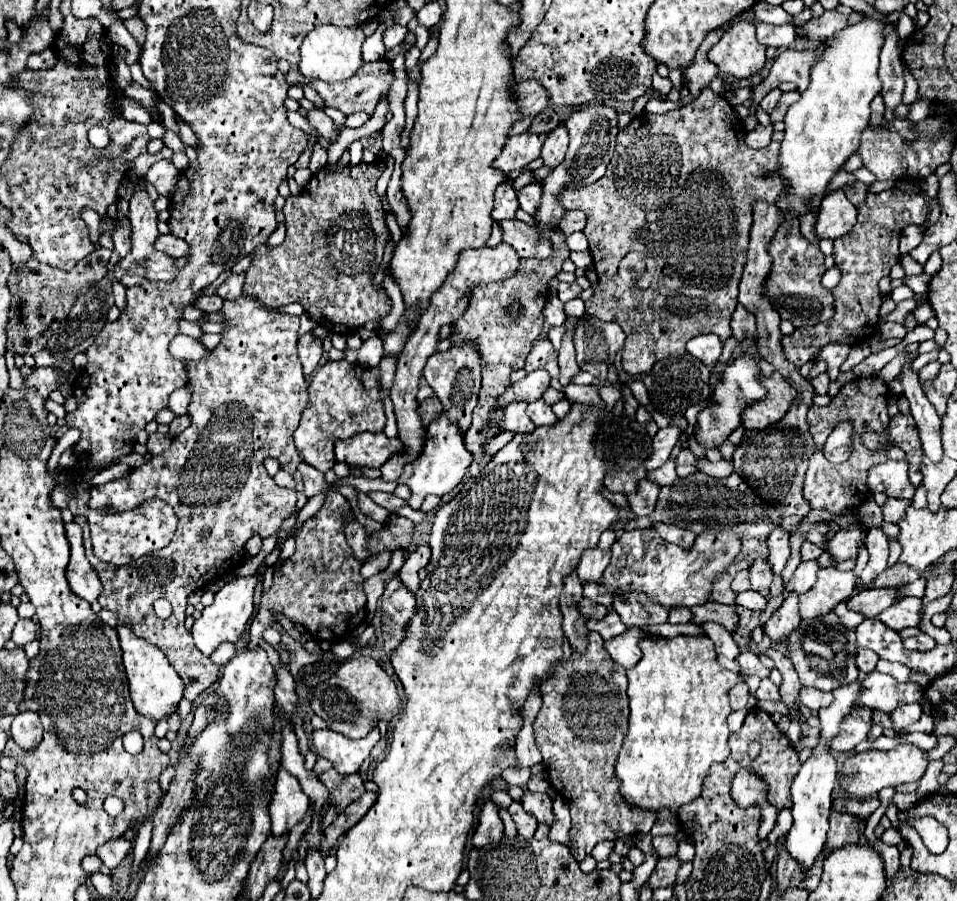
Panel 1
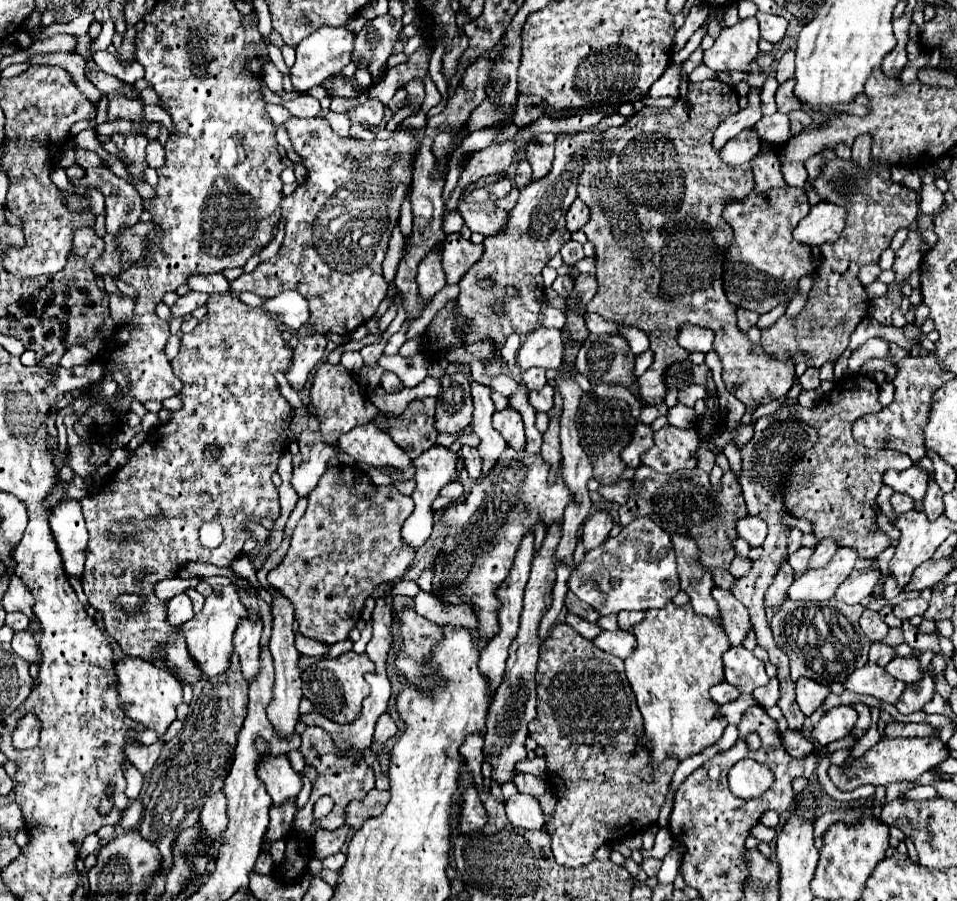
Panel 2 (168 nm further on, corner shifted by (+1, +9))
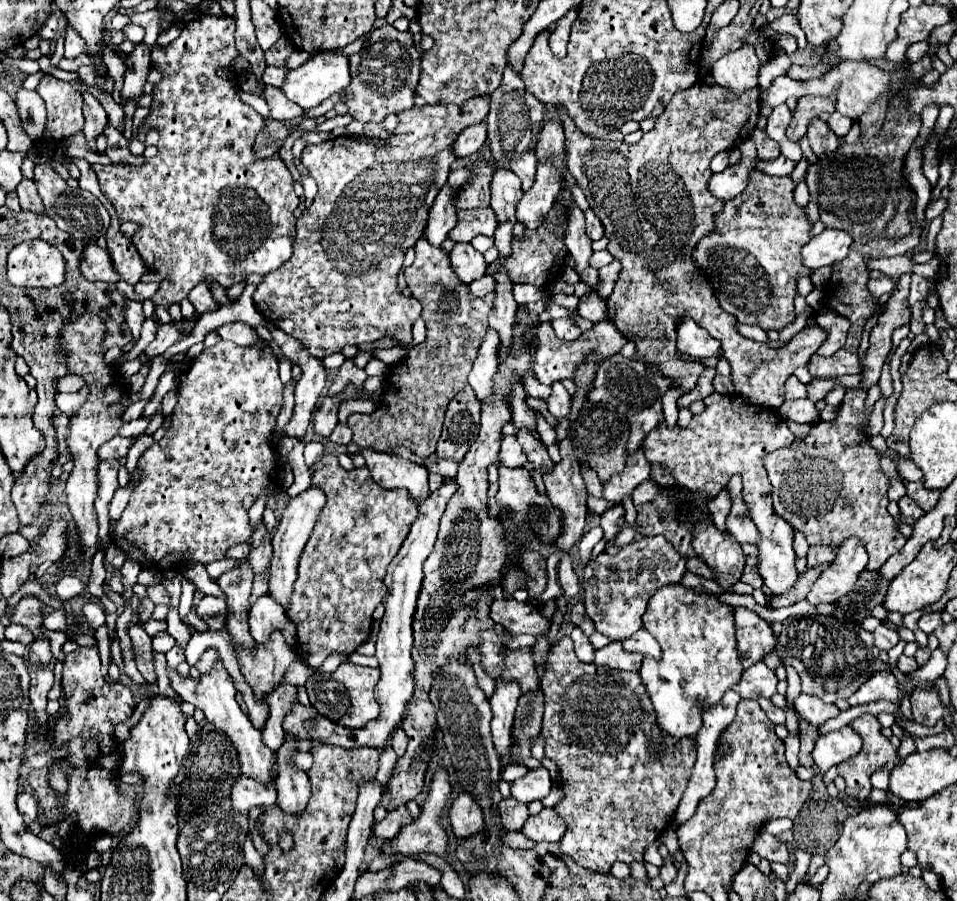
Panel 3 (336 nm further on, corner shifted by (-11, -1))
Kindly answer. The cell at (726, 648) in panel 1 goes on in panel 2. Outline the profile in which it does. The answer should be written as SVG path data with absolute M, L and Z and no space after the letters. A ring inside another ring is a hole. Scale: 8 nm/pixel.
M671 535L671 543L677 555L681 589L689 595L689 603L695 613L719 619L719 607L711 597L711 589L715 587L711 573L699 561L699 545L691 535Z

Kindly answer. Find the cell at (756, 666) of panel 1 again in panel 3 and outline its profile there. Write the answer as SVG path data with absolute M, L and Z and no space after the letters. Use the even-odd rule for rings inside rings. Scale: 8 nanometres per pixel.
M755 663L747 671L743 671L741 681L733 687L743 699L759 699L773 697L777 693L777 677L775 671L765 663Z

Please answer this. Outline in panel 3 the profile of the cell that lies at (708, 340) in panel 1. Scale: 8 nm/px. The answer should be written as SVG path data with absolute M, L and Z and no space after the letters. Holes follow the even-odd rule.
M685 315L677 327L677 349L681 353L693 355L693 357L713 357L721 349L721 343L713 339L703 327L699 327L691 317Z

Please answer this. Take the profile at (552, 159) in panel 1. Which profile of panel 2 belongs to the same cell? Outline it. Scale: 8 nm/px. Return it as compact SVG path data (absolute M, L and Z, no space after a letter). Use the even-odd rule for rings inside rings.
M541 133L527 145L527 161L533 167L533 179L541 179L551 171L555 159L555 135Z

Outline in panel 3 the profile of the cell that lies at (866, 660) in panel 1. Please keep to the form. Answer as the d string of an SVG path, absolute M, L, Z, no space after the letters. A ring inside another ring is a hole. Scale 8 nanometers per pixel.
M901 655L899 657L899 661L897 661L897 669L901 671L901 673L913 673L915 669L919 669L919 665L917 665L917 661L913 659L913 657L907 657L907 655Z

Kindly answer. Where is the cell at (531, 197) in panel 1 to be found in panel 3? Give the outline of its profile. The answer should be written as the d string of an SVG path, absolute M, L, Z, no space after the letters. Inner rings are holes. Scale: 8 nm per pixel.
M527 151L523 153L519 159L511 161L509 169L521 179L521 187L523 191L527 191L531 185L533 185L533 179L535 179L535 171L537 171L537 157L535 157L535 151Z

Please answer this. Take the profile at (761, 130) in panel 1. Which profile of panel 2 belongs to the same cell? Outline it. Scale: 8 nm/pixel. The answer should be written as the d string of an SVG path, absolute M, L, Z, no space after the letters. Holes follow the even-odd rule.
M743 129L739 135L729 139L721 149L721 157L729 165L739 165L743 161L753 159L759 153L761 137L755 129Z

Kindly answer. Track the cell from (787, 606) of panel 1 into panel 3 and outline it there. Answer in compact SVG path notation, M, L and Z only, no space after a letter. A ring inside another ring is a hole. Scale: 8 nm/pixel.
M713 393L705 397L705 411L701 415L693 415L685 429L679 425L667 427L663 421L645 437L643 443L649 463L663 465L675 475L677 483L683 483L683 487L691 491L699 491L699 495L707 495L709 501L727 489L727 483L733 475L743 477L743 503L747 505L749 517L759 531L759 543L755 545L759 549L757 567L773 595L789 591L797 581L797 557L791 547L793 527L773 511L771 483L763 467L763 457L775 449L789 447L793 441L795 437L789 431L785 417L781 417L775 409L743 403L743 399L739 399L735 393Z

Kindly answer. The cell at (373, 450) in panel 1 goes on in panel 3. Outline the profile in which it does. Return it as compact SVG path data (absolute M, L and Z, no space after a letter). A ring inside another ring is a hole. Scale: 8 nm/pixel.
M361 449L361 455L365 457L373 481L379 483L381 487L385 489L403 487L415 501L419 499L423 501L429 497L431 491L427 485L427 469L423 465L417 465L409 459L401 459L397 455L379 453L373 449Z

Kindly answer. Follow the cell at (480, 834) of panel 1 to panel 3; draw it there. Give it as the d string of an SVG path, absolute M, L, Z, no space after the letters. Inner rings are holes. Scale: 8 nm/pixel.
M461 793L453 799L449 809L449 821L451 829L459 839L465 839L469 835L475 835L483 827L483 813L479 805L473 801L471 795Z

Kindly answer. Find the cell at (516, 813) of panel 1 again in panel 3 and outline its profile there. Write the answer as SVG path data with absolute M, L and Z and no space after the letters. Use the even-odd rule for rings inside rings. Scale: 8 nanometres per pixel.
M547 807L539 815L531 815L523 827L523 835L537 843L541 841L559 843L563 833L565 833L563 819L559 819L559 815L555 815L555 811Z

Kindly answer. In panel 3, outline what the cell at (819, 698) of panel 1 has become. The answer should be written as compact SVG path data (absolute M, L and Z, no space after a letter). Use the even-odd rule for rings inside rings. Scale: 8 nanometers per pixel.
M801 693L801 695L793 701L793 705L795 705L797 715L799 715L803 721L807 721L809 725L815 725L815 727L823 725L827 719L831 719L831 717L835 717L835 715L839 713L839 709L837 709L835 705L827 705L827 703L823 703L819 697L815 697L815 695L805 695L805 693Z

